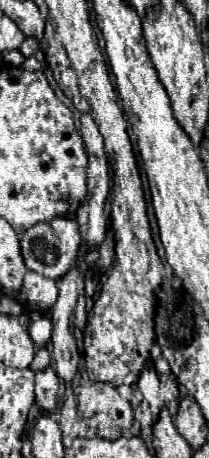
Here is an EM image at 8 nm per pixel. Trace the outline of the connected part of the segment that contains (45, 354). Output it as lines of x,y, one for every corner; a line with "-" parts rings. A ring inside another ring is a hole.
41,346
39,350
37,350
37,354
35,354
35,360
33,360
33,364
31,364
31,368
33,370
45,370
45,368
49,368
49,350
45,348
45,346

